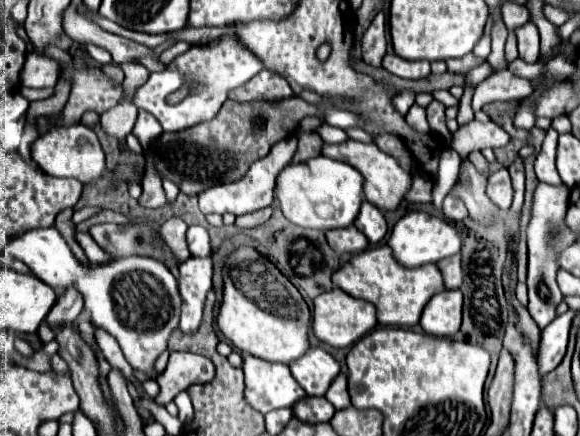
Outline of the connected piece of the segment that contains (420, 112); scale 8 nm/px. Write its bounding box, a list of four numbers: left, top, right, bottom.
[405,104,431,134]

